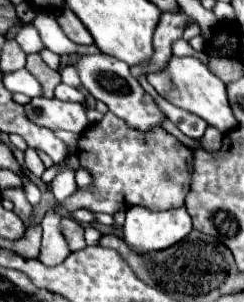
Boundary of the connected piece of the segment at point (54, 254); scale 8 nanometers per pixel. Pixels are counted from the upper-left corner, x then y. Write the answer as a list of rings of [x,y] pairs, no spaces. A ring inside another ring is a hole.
[[[49,211],[45,215],[45,219],[41,221],[43,241],[41,241],[39,261],[45,263],[45,265],[59,265],[71,253],[69,247],[67,247],[67,241],[61,235],[59,221],[61,221],[61,217],[59,217],[57,211]]]

